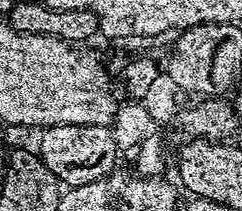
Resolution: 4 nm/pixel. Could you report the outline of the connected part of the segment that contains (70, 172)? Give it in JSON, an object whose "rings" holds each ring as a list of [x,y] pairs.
{"rings":[[[61,124],[48,126],[39,138],[37,153],[39,159],[53,172],[64,187],[89,184],[93,180],[101,180],[116,169],[115,162],[121,157],[121,151],[114,139],[111,126],[78,126],[77,124]]]}

